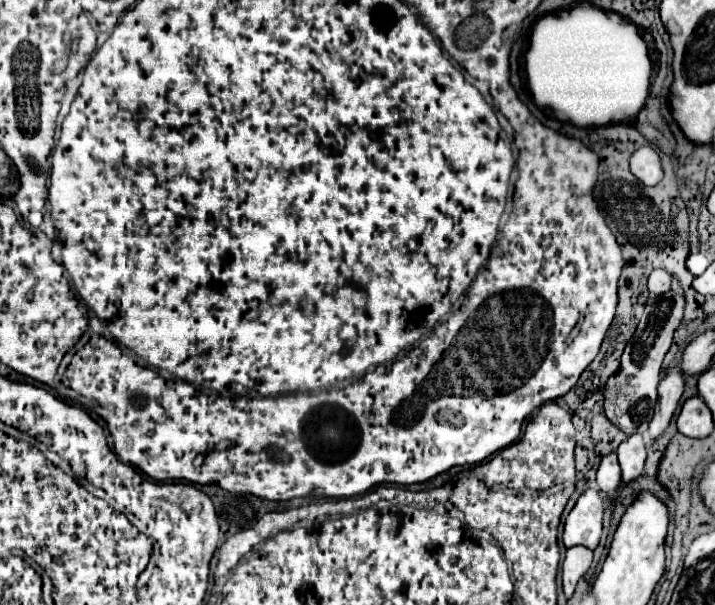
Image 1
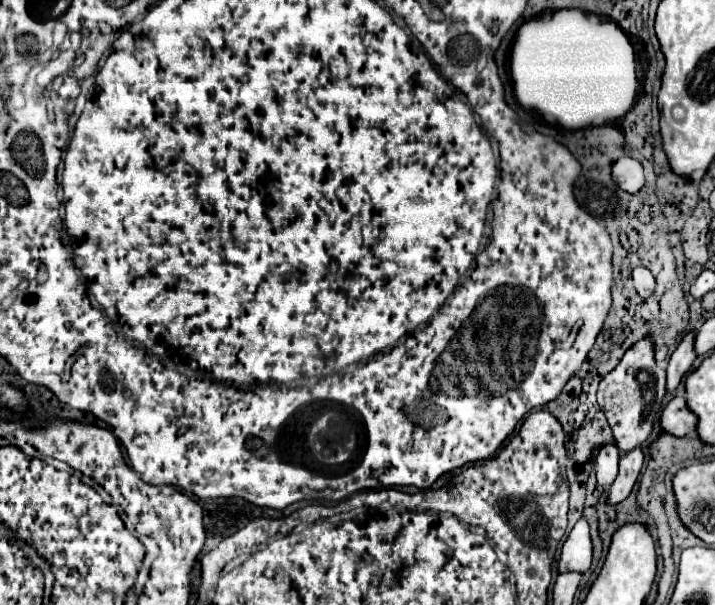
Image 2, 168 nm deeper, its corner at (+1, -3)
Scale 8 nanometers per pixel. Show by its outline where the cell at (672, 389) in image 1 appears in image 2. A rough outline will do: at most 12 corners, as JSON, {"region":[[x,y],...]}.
{"region":[[685,335],[667,365],[673,393],[695,361],[693,335]]}

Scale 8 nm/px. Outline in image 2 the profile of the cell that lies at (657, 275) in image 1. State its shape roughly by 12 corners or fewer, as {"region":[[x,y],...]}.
{"region":[[649,269],[633,271],[633,285],[641,297],[655,293],[657,279]]}

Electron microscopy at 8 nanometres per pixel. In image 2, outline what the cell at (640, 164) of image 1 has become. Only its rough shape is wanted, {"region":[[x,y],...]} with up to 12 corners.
{"region":[[633,157],[613,165],[617,185],[637,193],[645,185],[645,169]]}

